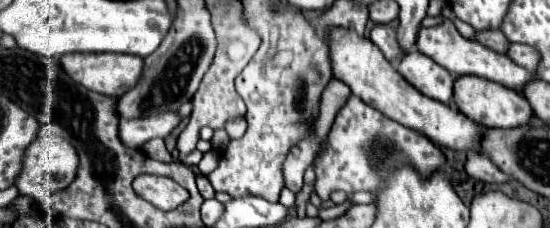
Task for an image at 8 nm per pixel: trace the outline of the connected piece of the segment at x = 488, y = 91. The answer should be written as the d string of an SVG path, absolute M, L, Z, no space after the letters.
M456 77L454 79L454 101L456 107L474 123L484 127L518 127L526 125L530 121L530 105L522 97L522 93L516 93L514 89L506 89L504 85L498 85L494 81L486 81L482 77Z

